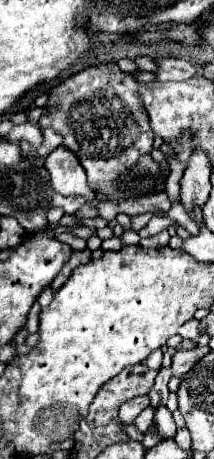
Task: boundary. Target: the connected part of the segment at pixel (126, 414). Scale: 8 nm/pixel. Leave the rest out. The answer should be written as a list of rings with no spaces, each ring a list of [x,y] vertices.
[[[135,396],[131,400],[127,400],[121,410],[119,410],[119,418],[123,420],[123,424],[133,424],[135,418],[149,406],[149,398],[147,396]]]

